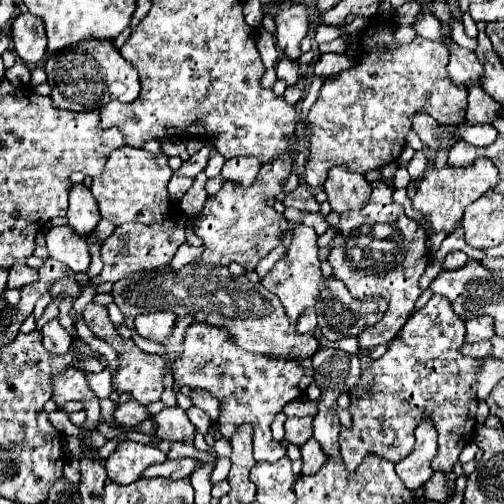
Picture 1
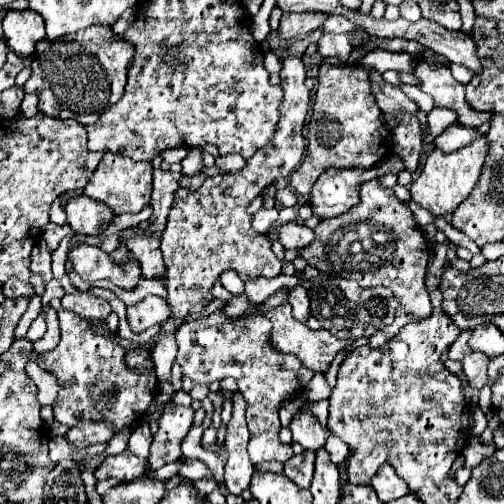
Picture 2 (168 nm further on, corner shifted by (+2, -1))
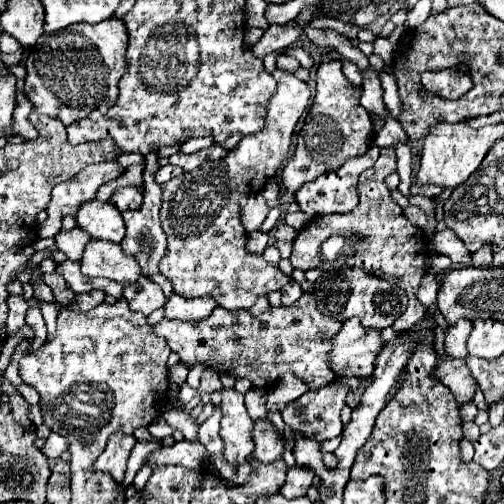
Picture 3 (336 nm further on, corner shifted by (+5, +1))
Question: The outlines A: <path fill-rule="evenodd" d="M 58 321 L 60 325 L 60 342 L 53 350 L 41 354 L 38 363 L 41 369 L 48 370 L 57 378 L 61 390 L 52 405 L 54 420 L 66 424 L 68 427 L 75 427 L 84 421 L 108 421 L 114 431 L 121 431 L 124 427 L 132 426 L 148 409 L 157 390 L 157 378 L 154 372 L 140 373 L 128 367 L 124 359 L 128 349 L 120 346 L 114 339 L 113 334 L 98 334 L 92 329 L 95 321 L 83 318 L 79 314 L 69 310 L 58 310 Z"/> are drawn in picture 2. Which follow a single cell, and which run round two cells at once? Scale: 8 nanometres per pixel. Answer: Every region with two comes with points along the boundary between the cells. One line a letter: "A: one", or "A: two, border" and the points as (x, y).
A: one

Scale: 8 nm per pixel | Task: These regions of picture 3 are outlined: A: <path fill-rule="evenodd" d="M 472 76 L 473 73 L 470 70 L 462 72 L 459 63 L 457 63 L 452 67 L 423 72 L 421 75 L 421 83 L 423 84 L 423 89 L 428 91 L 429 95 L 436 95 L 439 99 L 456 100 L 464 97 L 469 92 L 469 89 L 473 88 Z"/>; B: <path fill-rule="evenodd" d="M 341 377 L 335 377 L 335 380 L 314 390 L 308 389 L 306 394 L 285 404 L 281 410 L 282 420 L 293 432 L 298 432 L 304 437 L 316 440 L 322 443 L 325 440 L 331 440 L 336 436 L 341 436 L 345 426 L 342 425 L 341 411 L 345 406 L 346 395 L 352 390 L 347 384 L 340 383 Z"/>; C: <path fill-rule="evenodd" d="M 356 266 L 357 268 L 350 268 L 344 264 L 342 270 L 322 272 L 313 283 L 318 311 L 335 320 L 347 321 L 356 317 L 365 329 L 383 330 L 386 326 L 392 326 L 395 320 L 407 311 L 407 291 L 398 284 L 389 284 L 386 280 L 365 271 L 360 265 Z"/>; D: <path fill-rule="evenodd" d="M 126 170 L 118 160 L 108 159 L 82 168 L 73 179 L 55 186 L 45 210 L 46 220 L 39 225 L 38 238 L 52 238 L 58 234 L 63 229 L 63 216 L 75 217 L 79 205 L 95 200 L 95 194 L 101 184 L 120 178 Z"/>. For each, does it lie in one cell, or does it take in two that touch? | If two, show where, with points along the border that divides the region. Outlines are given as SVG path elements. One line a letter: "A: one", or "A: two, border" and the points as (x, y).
A: one
B: one
C: one
D: one

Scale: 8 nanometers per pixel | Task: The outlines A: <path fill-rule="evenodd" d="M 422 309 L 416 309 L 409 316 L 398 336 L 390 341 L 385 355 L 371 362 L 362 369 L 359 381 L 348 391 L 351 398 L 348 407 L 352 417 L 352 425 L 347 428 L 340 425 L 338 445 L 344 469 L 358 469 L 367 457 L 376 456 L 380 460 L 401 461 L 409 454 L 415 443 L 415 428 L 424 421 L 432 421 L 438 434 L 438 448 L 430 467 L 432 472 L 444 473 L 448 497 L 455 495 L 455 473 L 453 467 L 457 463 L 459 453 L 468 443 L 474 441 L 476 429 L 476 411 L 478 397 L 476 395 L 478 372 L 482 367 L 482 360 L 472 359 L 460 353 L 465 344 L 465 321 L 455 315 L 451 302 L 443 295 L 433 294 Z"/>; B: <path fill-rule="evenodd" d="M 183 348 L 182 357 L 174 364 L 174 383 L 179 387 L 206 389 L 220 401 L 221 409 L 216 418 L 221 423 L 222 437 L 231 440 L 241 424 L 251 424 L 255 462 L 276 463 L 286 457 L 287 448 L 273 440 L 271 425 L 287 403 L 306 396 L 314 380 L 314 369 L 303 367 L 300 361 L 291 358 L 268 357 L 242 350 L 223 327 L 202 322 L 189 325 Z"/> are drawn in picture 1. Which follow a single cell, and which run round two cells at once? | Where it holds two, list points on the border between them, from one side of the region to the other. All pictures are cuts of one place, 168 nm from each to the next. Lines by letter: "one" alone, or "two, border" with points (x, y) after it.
A: one
B: one

